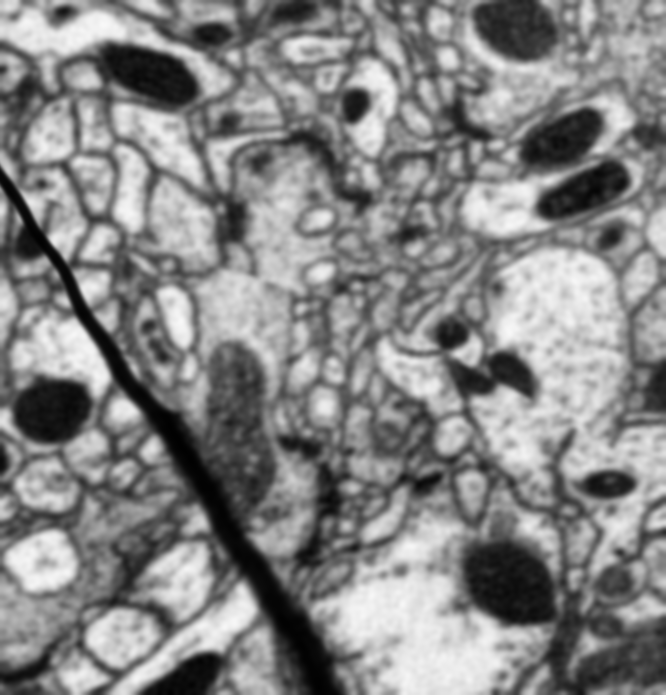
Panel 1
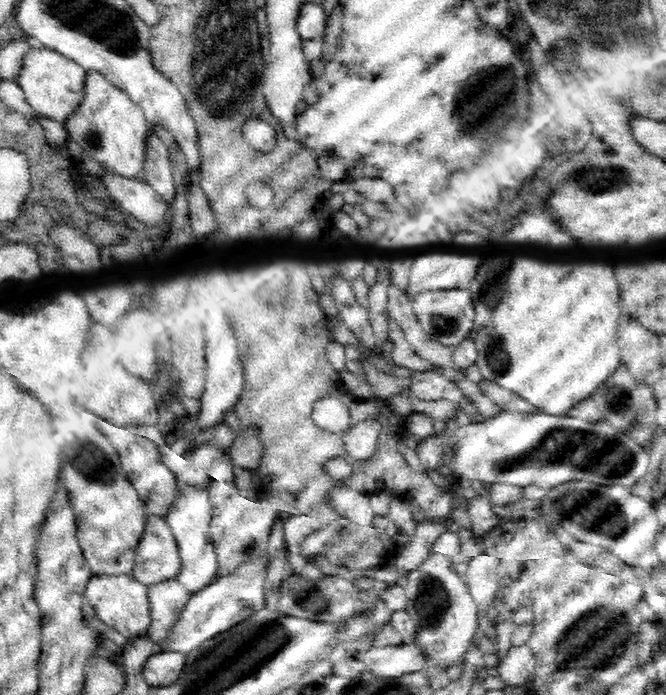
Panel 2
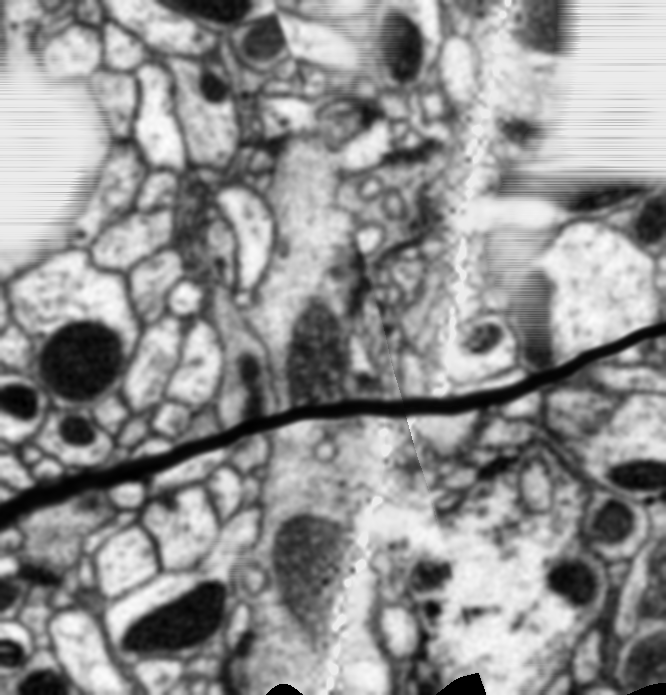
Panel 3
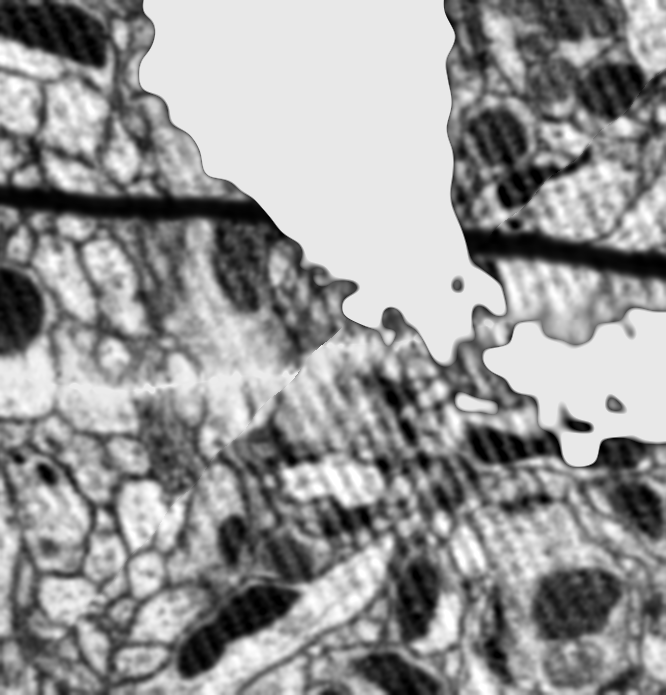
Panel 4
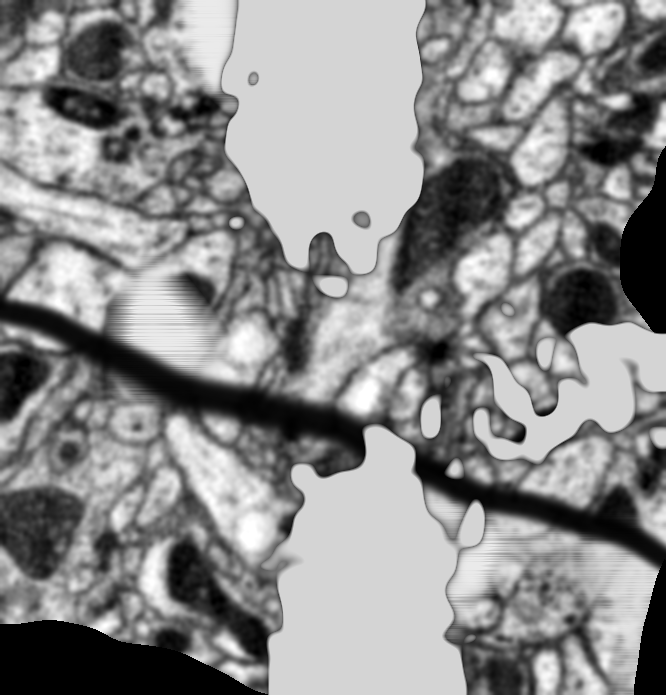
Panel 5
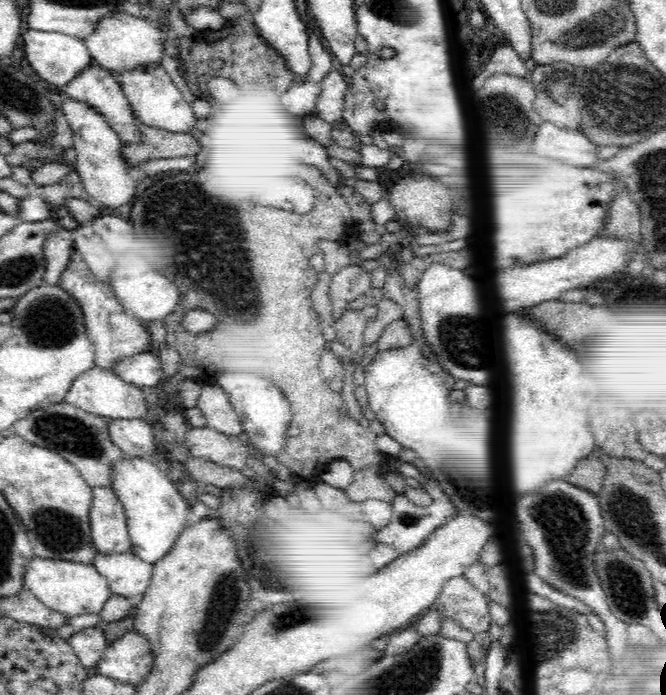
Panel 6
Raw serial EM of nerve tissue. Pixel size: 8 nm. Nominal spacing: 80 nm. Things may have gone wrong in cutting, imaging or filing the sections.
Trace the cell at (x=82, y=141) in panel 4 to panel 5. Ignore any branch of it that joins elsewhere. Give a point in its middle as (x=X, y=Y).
(x=531, y=19)

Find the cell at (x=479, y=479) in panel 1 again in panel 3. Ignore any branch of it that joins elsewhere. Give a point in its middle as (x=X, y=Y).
(x=537, y=494)

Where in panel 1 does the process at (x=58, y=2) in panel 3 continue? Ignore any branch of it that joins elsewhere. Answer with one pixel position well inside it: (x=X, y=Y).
(x=11, y=70)

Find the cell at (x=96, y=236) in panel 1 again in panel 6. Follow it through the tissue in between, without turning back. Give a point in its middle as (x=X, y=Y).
(x=134, y=437)

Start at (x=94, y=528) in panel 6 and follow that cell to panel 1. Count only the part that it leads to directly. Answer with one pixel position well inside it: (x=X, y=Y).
(x=94, y=175)

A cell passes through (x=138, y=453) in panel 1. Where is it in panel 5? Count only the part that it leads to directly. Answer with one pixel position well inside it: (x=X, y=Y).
(x=520, y=213)

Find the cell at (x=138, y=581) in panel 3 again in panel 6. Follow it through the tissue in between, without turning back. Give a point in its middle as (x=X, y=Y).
(x=57, y=58)

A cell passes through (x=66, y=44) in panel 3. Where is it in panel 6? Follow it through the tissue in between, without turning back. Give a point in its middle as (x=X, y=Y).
(x=70, y=587)

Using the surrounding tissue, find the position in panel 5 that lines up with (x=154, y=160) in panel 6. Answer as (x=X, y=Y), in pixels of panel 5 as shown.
(x=496, y=129)

